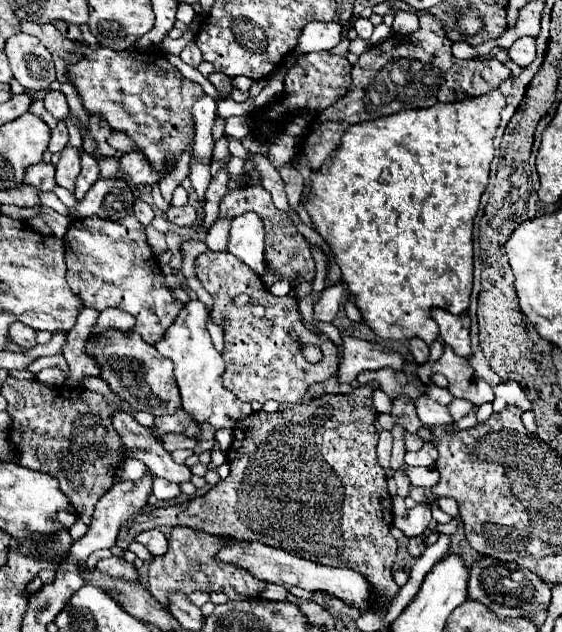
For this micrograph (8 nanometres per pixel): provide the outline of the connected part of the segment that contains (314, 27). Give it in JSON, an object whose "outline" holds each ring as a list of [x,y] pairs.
{"outline":[[[316,21],[308,23],[298,39],[296,53],[312,53],[312,51],[328,51],[336,47],[342,39],[342,25],[338,21]]]}

